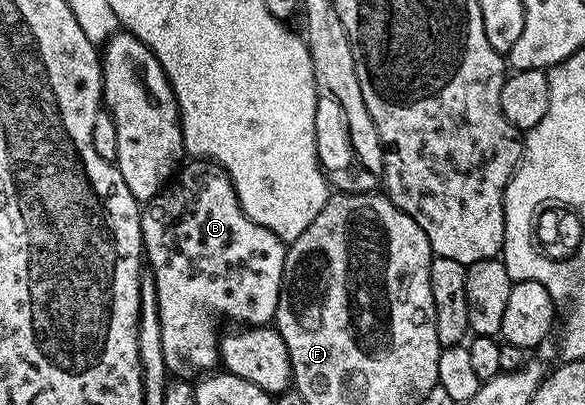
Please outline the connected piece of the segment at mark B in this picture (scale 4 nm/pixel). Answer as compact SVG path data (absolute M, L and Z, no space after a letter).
M192 159L187 163L189 165L186 166L187 164L185 164L173 176L172 180L160 190L157 197L143 206L140 214L140 238L144 241L142 253L146 258L147 268L154 279L154 287L158 297L158 319L162 329L162 359L166 359L168 372L176 379L196 379L201 375L213 372L221 364L220 337L218 332L216 333L216 317L229 317L230 320L237 321L235 324L240 327L268 327L275 322L286 252L285 242L281 241L278 235L274 235L274 231L254 223L244 214L238 203L238 195L234 191L232 180L228 178L227 173L220 166L213 165L207 159Z

